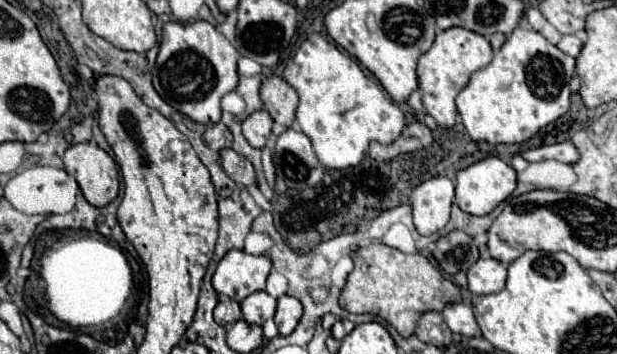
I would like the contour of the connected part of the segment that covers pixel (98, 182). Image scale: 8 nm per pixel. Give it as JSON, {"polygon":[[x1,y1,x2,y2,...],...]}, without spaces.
{"polygon":[[95,142,71,144,63,154,65,172,73,176,93,206,107,206,119,194,119,170,115,160]]}

